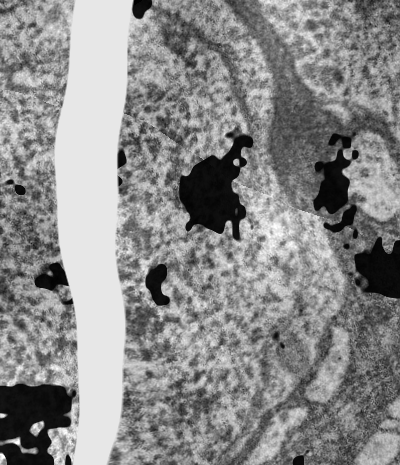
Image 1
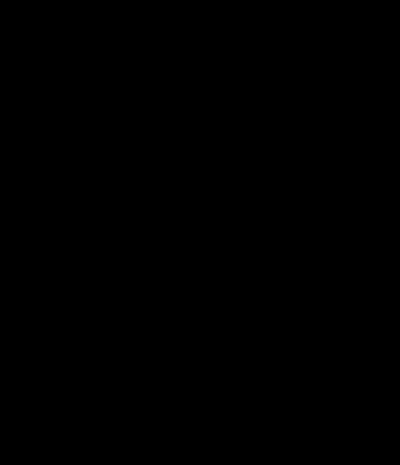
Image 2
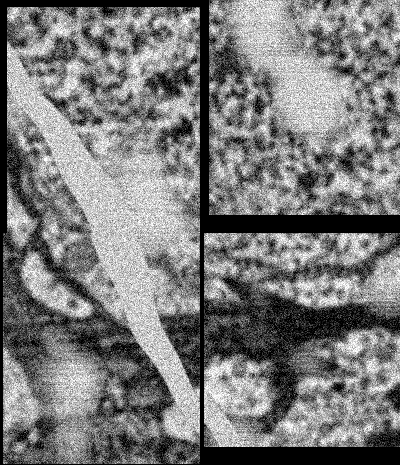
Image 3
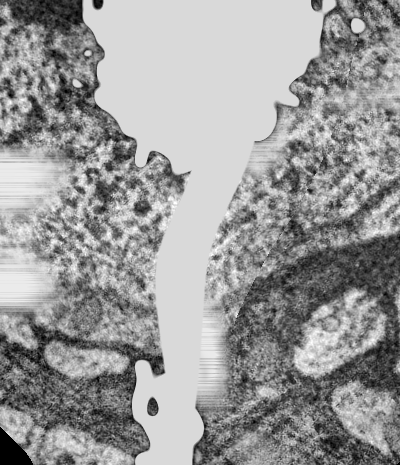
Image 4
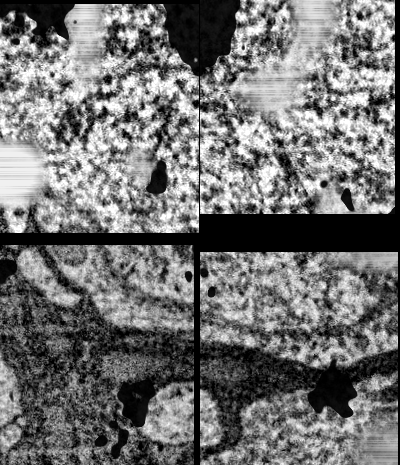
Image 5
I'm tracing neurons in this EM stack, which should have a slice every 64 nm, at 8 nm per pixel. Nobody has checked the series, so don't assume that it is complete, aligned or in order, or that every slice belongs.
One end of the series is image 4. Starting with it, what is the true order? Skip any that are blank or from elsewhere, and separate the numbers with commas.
4, 3, 1, 5

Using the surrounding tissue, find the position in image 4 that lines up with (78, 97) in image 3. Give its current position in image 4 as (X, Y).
(7, 233)

